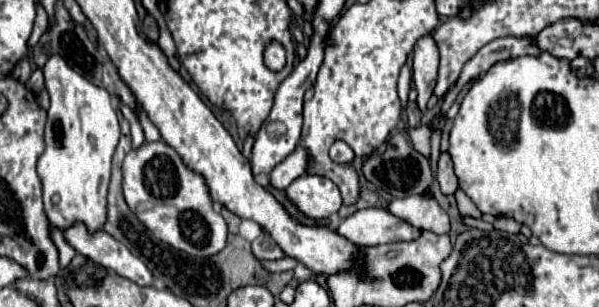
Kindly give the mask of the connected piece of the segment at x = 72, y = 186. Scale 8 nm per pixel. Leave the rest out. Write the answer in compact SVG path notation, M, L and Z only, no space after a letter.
M51 56L43 66L45 86L51 96L51 108L47 110L45 126L45 152L37 162L37 174L43 182L43 202L47 218L55 228L65 232L69 226L83 222L87 232L99 232L107 222L107 186L111 176L111 158L119 142L119 122L107 90L93 86L87 78L81 78L67 66L61 56Z

